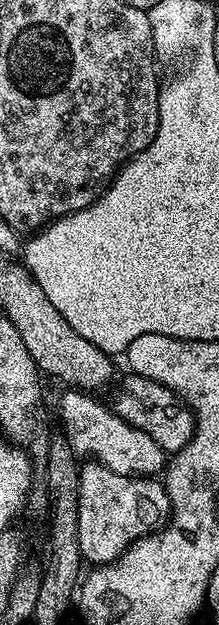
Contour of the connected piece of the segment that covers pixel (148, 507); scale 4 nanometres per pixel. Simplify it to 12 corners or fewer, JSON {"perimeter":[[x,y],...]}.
{"perimeter":[[80,464],[78,546],[115,564],[171,515],[159,479]]}

